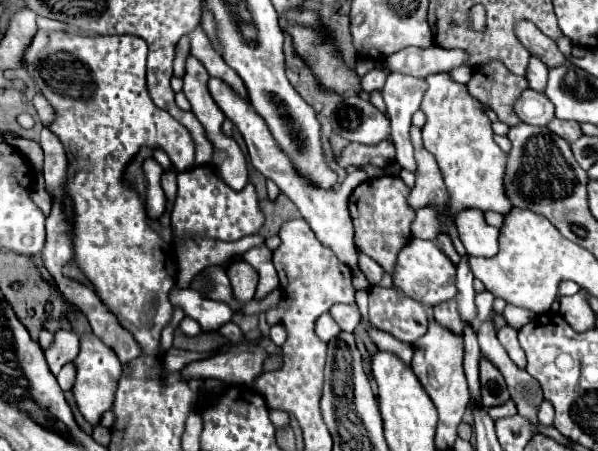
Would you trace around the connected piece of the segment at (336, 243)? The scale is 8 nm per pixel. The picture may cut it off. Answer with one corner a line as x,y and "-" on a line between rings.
210,77
208,81
208,89
215,99
215,103
221,107
221,111
225,113
227,119
231,119
235,123
235,127
241,131
245,143
247,143
247,149
249,149
249,157
251,157
251,163
257,171
261,171
267,179
273,179
277,183
277,187
299,207
303,219
311,225
313,233
317,235
317,239
321,243
325,243
327,249
331,249
335,253
337,259
341,259
341,263
345,263
349,269
357,269
357,257
359,257
359,249
355,245
355,229
353,229
353,219
349,215
349,209
347,209
347,199
351,195
351,191
367,181
369,177
363,173
363,171
357,171
357,169
351,169
345,183
337,187
337,191
321,191
317,187
313,187
311,183
305,183
305,179
299,179
297,171
293,171
293,165
289,163
287,155
277,147
273,135
269,133
269,127
265,123
265,119
261,119
261,115
253,109
251,101
249,99
243,99
241,95
237,95
237,91
233,91
231,85
227,85
223,79
217,77

